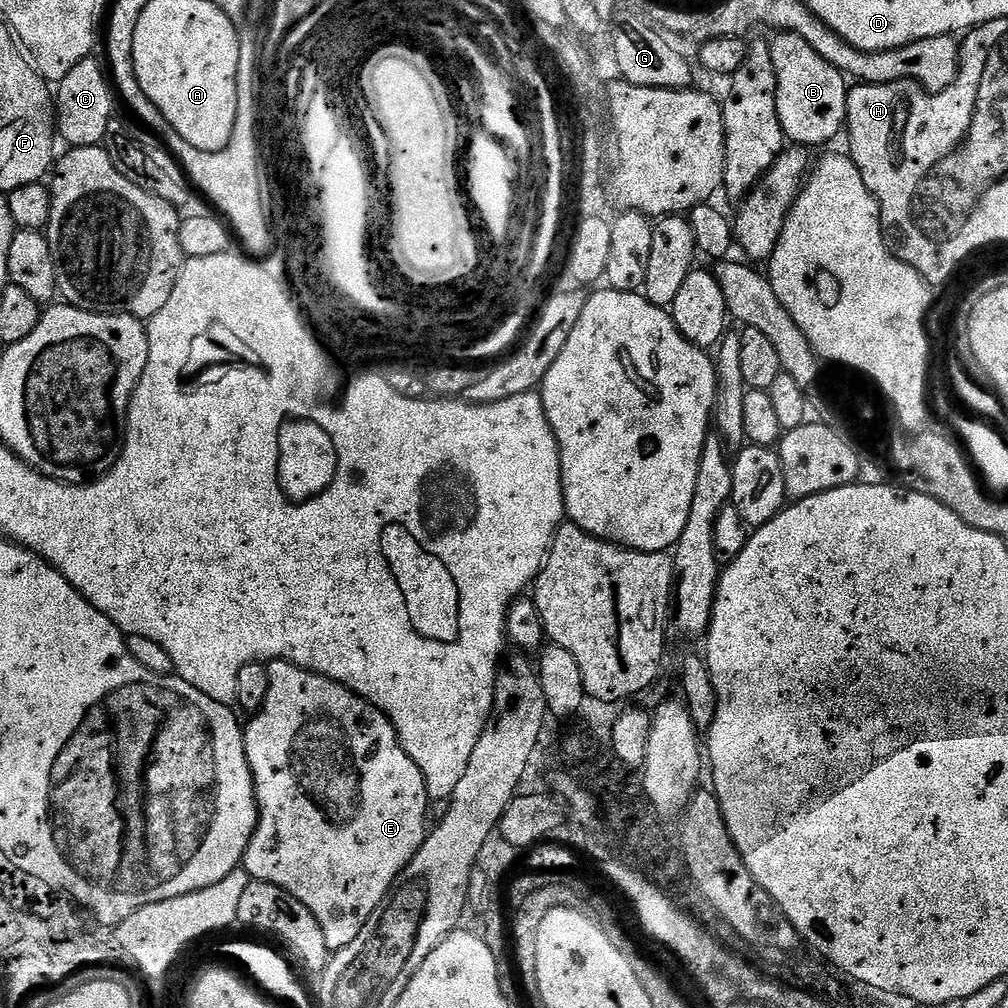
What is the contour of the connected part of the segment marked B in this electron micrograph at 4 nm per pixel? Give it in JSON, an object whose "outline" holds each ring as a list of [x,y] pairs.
{"outline":[[[793,32],[771,37],[774,74],[778,74],[778,118],[785,137],[793,145],[824,144],[841,135],[848,119],[849,81],[822,54],[810,47],[810,42]]]}

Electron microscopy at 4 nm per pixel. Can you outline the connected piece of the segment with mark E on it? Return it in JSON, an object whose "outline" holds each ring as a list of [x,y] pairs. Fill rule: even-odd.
{"outline":[[[273,660],[267,665],[269,674],[269,693],[266,694],[264,705],[260,711],[247,721],[244,728],[244,749],[248,765],[252,771],[253,789],[256,794],[258,817],[256,832],[248,843],[244,852],[242,866],[249,877],[257,883],[276,885],[280,889],[290,893],[308,912],[315,914],[317,921],[322,923],[323,936],[326,938],[327,948],[330,952],[345,948],[350,942],[354,942],[362,932],[363,926],[369,921],[370,915],[377,909],[377,906],[388,896],[395,884],[397,877],[401,875],[404,868],[413,860],[428,833],[426,818],[428,816],[428,788],[425,786],[425,778],[412,756],[406,754],[406,750],[400,744],[398,734],[394,726],[386,718],[382,710],[378,710],[370,702],[363,700],[358,694],[354,694],[344,684],[334,682],[325,676],[319,676],[313,672],[307,672],[304,668],[294,666],[285,660]],[[299,764],[315,764],[322,768],[322,798],[328,804],[342,802],[345,798],[355,800],[360,805],[359,815],[347,826],[332,824],[329,818],[320,810],[319,806],[310,798],[309,794],[302,788],[302,782],[296,767]]]}

